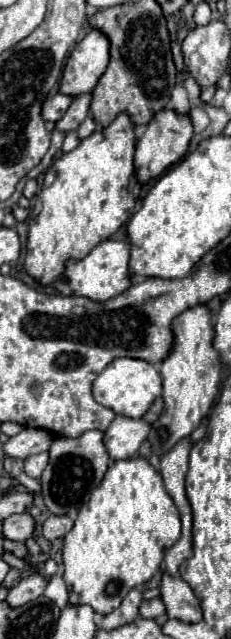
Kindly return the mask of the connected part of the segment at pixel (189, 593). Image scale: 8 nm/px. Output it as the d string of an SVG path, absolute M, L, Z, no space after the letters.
M163 573L159 589L161 589L161 599L165 603L165 609L167 609L167 617L181 619L187 623L195 623L201 619L199 599L181 577Z

